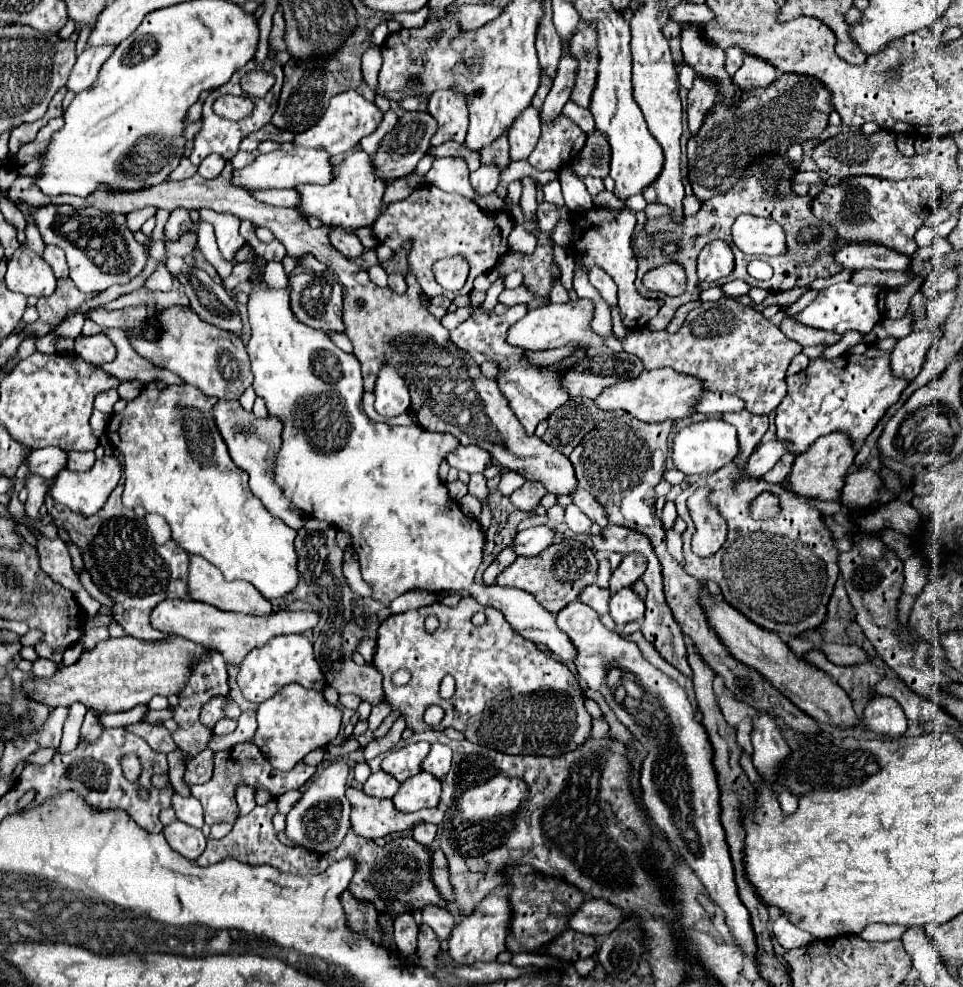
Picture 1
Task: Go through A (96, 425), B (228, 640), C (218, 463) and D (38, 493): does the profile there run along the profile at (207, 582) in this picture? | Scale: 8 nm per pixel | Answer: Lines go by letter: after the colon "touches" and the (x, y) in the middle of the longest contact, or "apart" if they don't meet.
A: apart
B: touches (229, 611)
C: touches (233, 579)
D: apart

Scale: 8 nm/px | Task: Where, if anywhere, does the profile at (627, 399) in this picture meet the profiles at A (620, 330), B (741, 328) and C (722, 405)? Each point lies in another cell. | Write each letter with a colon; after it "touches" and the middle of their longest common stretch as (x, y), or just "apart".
A: apart
B: touches (681, 372)
C: touches (698, 400)

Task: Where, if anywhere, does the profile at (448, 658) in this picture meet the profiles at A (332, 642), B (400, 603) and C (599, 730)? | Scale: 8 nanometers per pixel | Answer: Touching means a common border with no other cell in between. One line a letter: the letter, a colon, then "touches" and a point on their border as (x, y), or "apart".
A: touches (381, 680)
B: touches (414, 608)
C: touches (591, 725)

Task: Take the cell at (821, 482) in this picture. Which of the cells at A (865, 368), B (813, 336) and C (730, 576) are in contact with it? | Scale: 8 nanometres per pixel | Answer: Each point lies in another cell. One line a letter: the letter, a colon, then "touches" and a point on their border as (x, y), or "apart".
A: touches (826, 434)
B: apart
C: touches (795, 493)

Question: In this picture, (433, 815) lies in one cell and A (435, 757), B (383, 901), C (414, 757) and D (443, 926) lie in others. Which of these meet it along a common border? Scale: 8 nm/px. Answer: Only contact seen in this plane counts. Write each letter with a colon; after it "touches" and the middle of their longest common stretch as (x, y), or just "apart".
A: apart
B: touches (362, 835)
C: apart
D: apart

